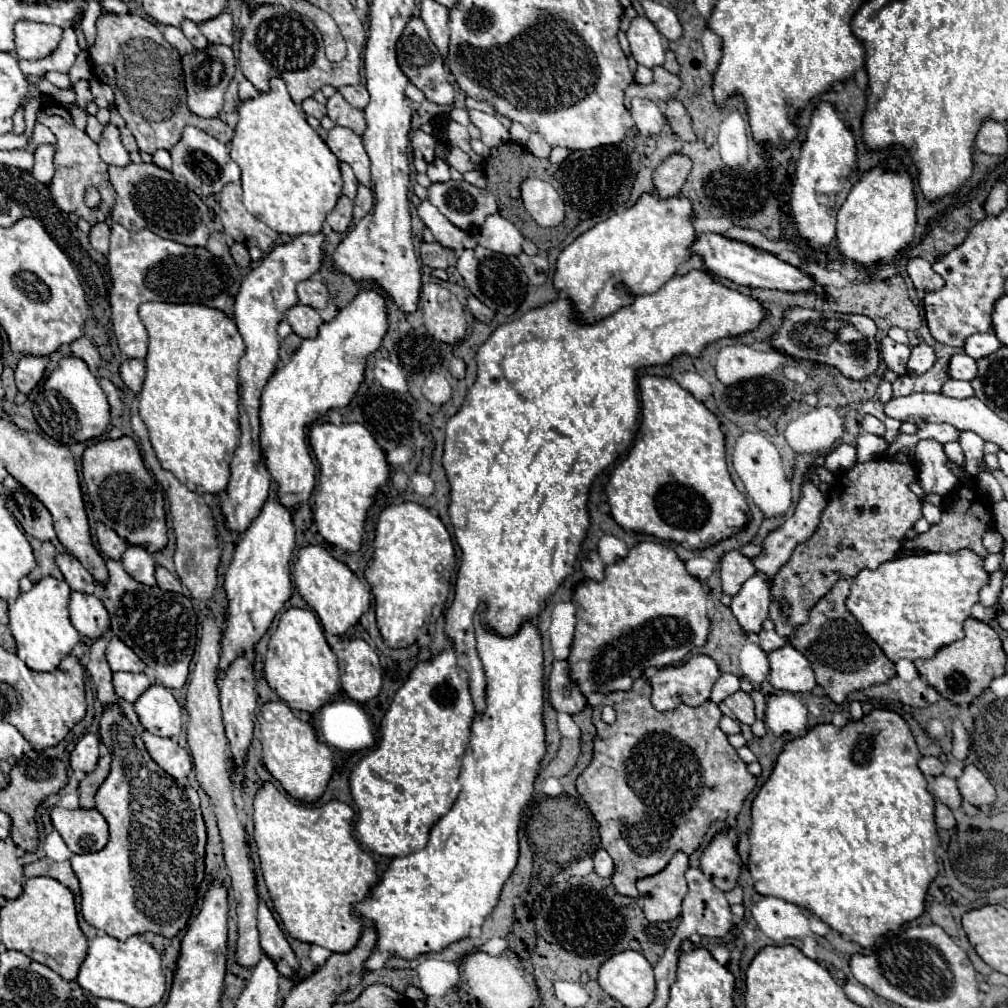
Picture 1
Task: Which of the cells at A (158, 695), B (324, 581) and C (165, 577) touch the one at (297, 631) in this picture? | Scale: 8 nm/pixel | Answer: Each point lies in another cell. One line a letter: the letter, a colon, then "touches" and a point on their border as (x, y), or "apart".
A: apart
B: touches (319, 621)
C: apart

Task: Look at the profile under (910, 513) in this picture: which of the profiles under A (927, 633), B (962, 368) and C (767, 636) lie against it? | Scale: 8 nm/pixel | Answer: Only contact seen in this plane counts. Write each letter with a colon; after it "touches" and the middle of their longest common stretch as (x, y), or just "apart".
A: touches (874, 568)
B: apart
C: touches (775, 629)

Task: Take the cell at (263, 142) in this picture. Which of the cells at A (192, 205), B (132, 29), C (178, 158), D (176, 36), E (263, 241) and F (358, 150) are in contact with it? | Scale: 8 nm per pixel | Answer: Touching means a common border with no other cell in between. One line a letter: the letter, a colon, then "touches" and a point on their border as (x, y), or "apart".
A: apart
B: touches (232, 138)
C: touches (236, 163)
D: apart
E: touches (253, 215)
F: touches (332, 152)

